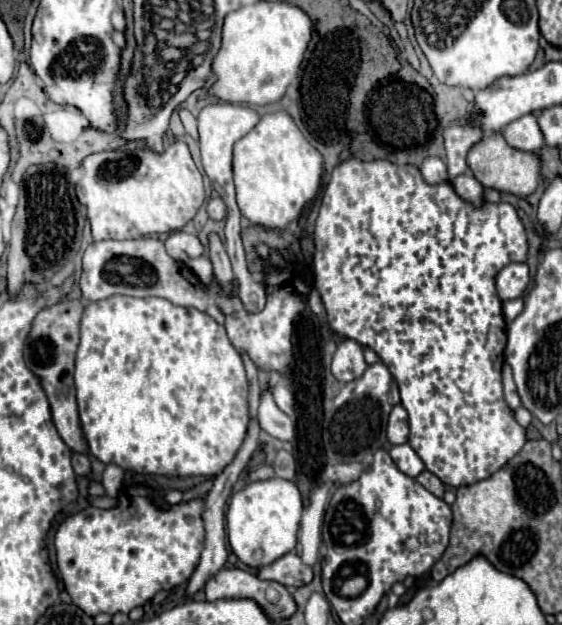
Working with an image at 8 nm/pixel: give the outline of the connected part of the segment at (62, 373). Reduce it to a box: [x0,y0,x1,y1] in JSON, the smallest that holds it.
[24,300,86,452]

